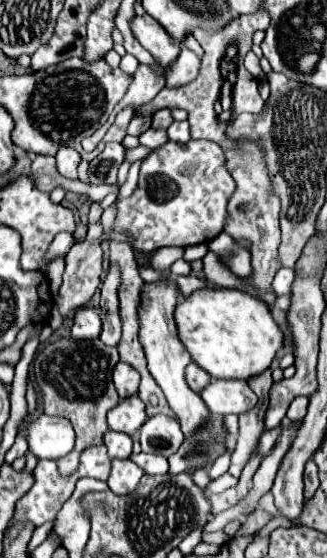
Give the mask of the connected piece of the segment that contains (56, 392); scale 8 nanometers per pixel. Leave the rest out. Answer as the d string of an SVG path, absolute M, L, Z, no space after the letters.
M57 339L51 345L43 345L33 359L35 383L41 391L45 415L59 415L71 421L77 443L75 449L57 461L61 475L69 475L79 465L79 455L83 449L101 445L107 427L107 411L119 405L119 395L113 387L111 373L119 363L117 347L107 347L99 339L95 341L73 341L73 339Z

